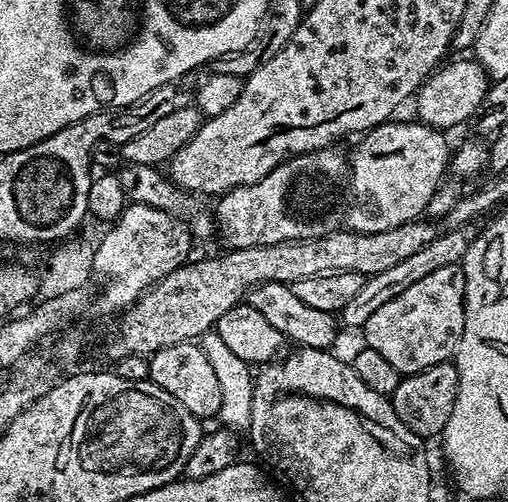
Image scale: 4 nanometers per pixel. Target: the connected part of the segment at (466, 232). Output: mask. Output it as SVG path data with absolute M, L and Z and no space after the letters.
M472 225L459 227L453 231L441 231L440 236L434 241L430 241L430 245L426 245L426 249L418 249L418 253L406 257L406 261L398 261L398 265L394 265L391 269L365 278L361 292L344 306L342 312L343 326L345 323L348 327L363 328L364 323L370 321L371 315L376 310L382 309L382 305L386 305L386 301L394 301L394 297L398 297L398 293L410 289L410 285L414 285L414 281L422 281L422 277L430 277L430 273L434 273L434 269L459 264L463 260L464 254L470 249L470 245L477 234L477 228Z

